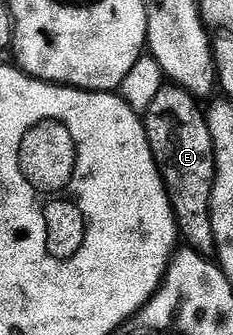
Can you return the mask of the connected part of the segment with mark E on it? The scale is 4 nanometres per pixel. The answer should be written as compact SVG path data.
M170 82L160 89L146 110L146 112L160 112L158 116L162 116L166 122L166 146L164 144L150 146L150 149L156 150L154 161L158 173L162 175L174 211L174 220L178 223L178 228L184 228L184 234L188 224L210 220L210 199L216 174L212 134L208 130L203 105L198 105L194 100L197 100L195 93L187 92L186 89Z

